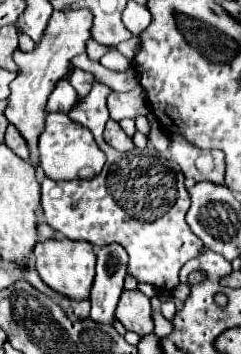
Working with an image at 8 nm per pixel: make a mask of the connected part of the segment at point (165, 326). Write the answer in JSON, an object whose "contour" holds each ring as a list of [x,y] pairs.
{"contour":[[[161,306],[153,308],[153,324],[155,324],[155,330],[153,330],[153,332],[155,332],[159,338],[165,338],[165,336],[171,332],[171,324],[169,324],[167,318],[163,318]]]}

